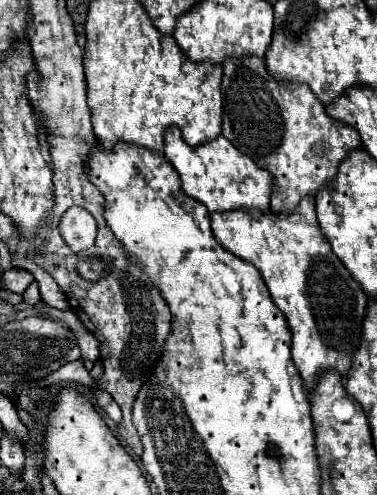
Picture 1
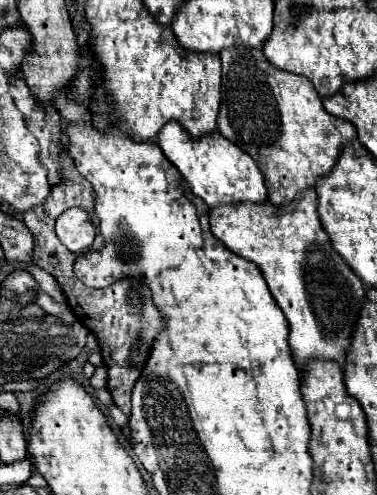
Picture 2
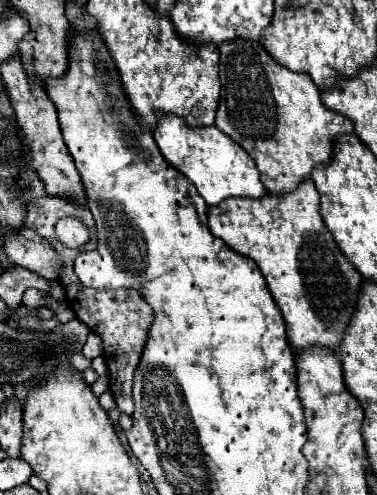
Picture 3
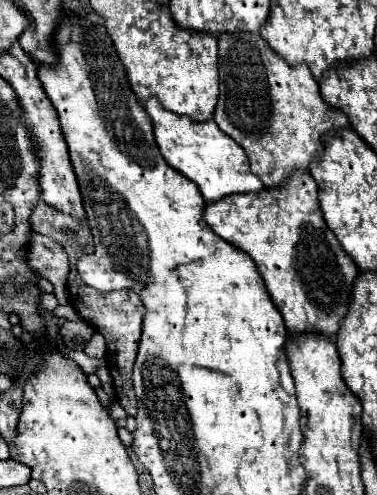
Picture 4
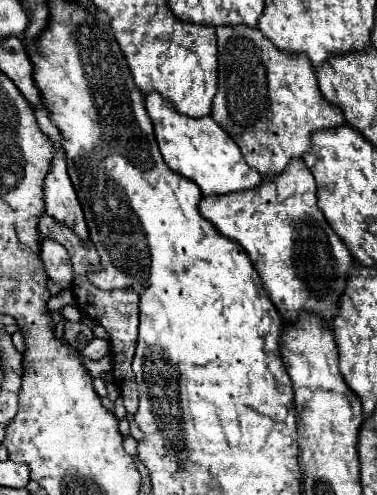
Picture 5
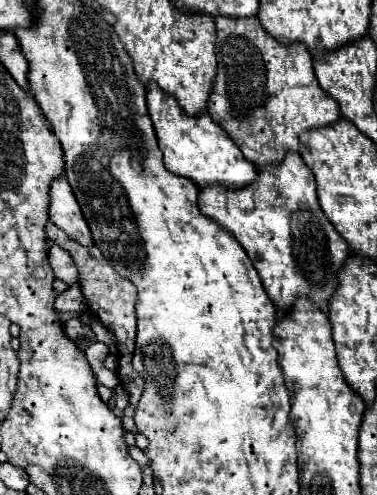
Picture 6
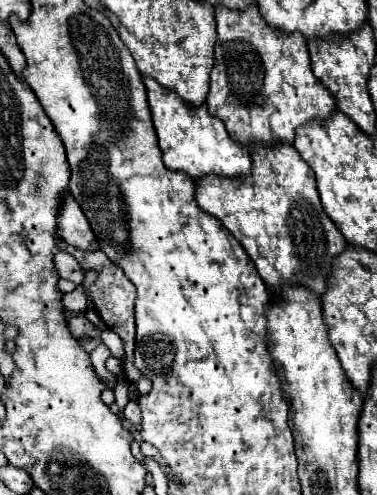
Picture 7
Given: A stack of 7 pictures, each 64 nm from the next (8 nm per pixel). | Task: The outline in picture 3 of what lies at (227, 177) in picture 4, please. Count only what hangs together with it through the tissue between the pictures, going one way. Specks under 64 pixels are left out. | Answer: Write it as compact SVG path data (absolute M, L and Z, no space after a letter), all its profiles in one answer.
M160 114L160 120L154 128L154 140L162 156L188 180L194 182L198 194L206 200L208 206L220 204L226 198L260 198L266 194L266 188L260 182L260 174L256 172L256 164L252 164L252 158L214 124L206 128L192 128L186 124L184 118L178 118L174 114Z

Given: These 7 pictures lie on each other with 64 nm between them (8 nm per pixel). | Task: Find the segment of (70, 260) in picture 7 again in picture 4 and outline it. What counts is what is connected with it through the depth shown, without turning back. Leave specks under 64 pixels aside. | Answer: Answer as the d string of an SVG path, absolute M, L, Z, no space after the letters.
M32 234L28 264L36 274L40 274L48 282L52 282L58 302L66 304L68 302L66 280L68 280L68 272L70 272L70 262L68 262L66 250L48 236Z

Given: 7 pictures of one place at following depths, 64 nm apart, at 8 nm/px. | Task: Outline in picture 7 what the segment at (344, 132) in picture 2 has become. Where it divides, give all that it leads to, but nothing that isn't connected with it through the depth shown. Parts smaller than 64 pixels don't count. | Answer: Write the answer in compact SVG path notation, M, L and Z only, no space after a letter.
M222 4L216 6L216 22L218 22L218 40L214 48L214 68L210 74L210 92L206 98L210 114L224 120L230 136L240 144L276 144L276 142L292 142L296 126L306 124L312 118L328 118L336 108L334 96L328 88L312 74L310 56L306 48L306 38L300 32L286 34L282 30L270 28L258 6L250 6L246 10L230 10Z

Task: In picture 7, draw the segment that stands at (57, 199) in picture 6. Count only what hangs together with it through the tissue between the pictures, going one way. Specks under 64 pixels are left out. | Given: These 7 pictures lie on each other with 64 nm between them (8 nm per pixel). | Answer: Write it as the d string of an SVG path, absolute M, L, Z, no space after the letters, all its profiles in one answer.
M66 194L64 200L64 208L60 210L58 216L58 234L62 240L66 240L66 244L82 250L82 252L90 252L90 250L100 250L96 236L82 212L82 208L74 202L74 198L70 194Z

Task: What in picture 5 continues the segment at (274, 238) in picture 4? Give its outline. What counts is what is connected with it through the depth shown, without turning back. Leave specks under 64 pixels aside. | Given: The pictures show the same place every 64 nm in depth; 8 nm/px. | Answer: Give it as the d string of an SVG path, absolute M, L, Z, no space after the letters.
M290 160L282 174L264 178L252 192L204 196L200 200L200 214L210 220L220 234L246 250L270 300L286 322L296 320L302 308L314 310L328 324L332 322L344 292L346 274L354 260L318 208L316 182L302 160Z

